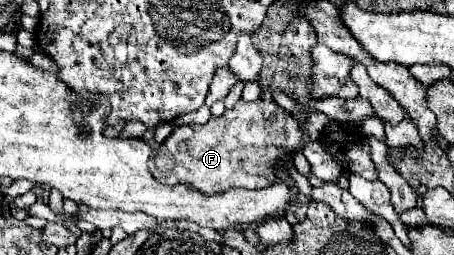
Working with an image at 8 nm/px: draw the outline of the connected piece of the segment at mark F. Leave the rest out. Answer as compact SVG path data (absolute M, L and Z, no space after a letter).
M239 100L223 116L207 124L187 124L173 130L173 158L157 158L151 166L155 178L167 184L185 182L199 192L219 194L229 188L265 188L277 182L279 162L285 162L303 144L303 130L293 114L273 100Z

